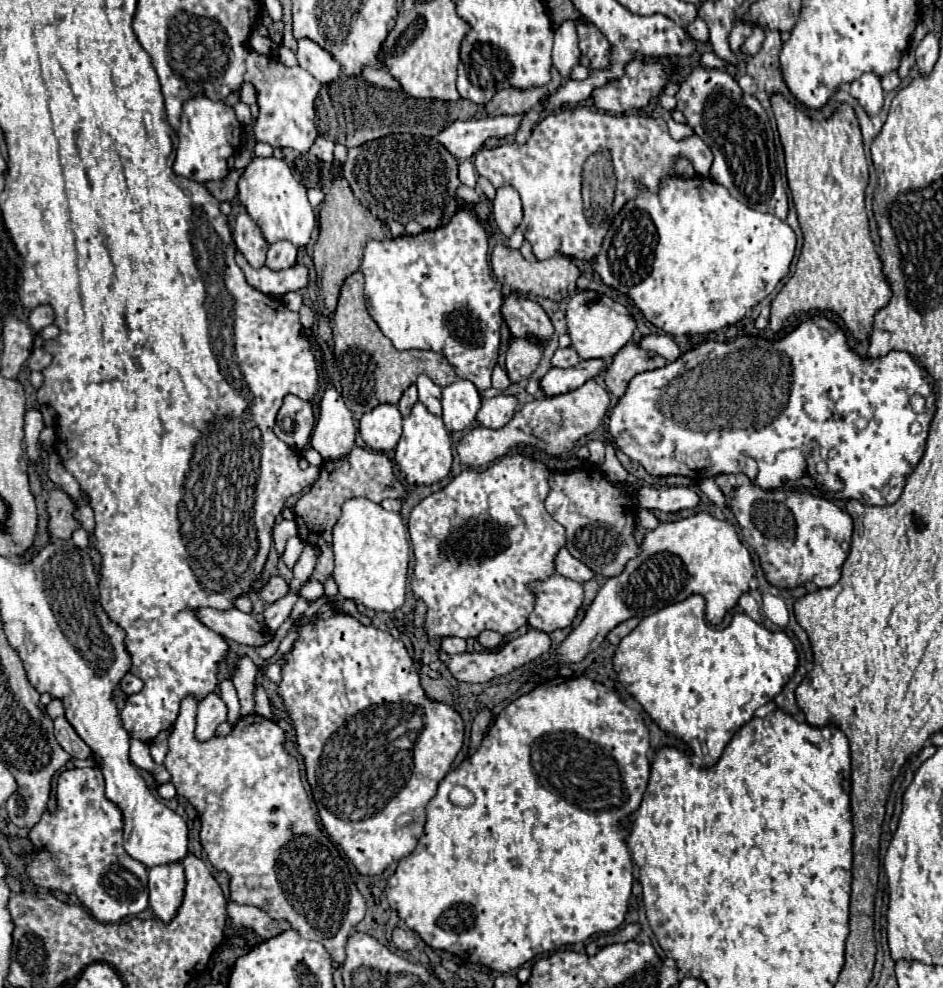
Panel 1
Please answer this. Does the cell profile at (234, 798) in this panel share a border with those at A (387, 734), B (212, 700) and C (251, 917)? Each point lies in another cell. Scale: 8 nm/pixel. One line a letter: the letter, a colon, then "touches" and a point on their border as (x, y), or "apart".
A: touches (333, 842)
B: touches (195, 728)
C: touches (263, 911)

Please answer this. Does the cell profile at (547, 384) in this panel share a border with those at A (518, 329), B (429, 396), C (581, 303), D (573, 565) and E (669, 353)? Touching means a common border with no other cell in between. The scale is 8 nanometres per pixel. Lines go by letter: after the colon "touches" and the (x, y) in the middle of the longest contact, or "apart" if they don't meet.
A: apart
B: apart
C: touches (594, 358)
D: apart
E: apart

